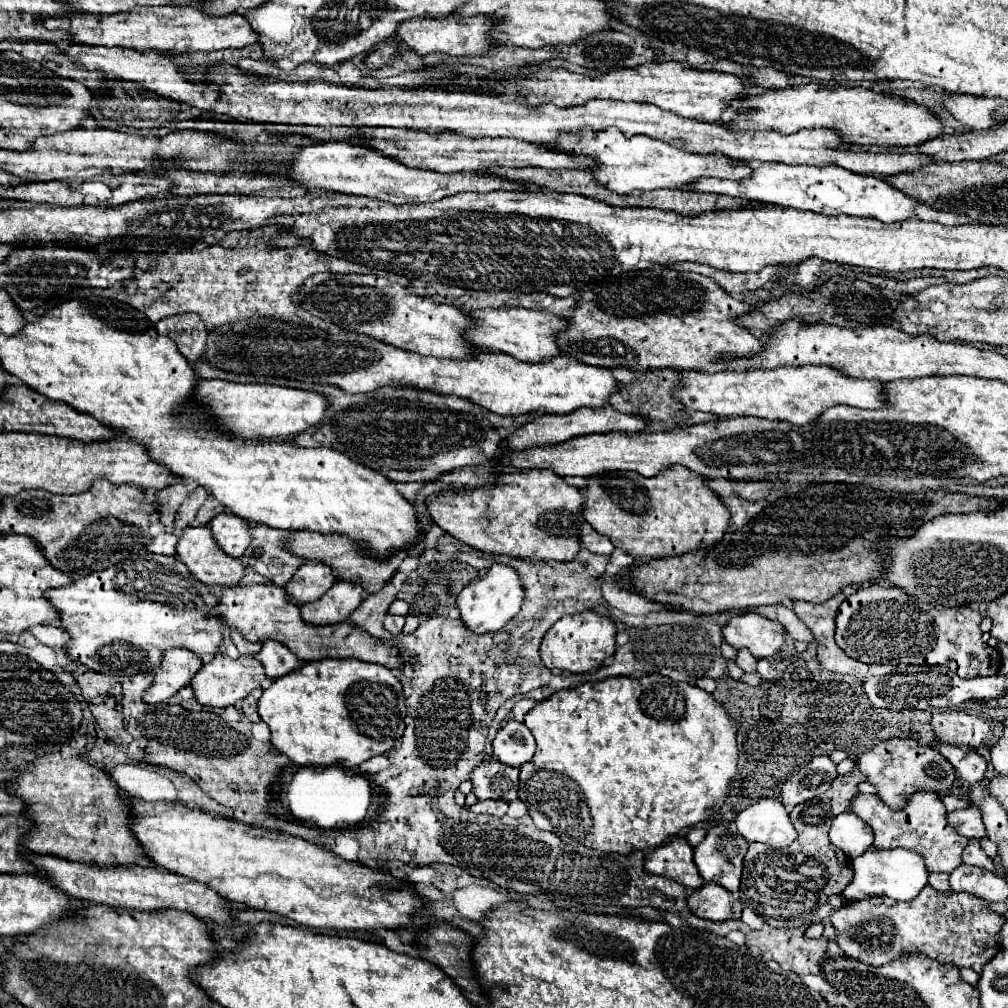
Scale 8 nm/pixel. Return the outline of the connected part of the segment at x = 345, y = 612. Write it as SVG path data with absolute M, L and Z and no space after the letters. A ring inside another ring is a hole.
M335 582L319 600L301 606L301 616L305 622L315 626L337 624L349 618L349 614L361 604L363 588L353 582Z

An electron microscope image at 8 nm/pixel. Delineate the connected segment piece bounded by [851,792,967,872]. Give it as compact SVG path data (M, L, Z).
M935 792L911 794L903 810L891 810L875 794L857 794L851 800L851 812L873 828L875 848L909 848L913 852L919 852L929 872L953 872L959 864L963 864L961 854L967 846L967 838L959 836L955 828L947 824L947 810Z

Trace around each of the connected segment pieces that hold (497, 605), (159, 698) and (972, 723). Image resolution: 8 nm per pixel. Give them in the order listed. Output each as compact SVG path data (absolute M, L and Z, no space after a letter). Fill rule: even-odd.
M495 562L491 568L485 570L483 576L477 576L469 584L465 584L465 588L457 596L457 608L461 610L461 618L465 626L469 626L473 632L477 634L495 632L503 628L507 620L511 620L519 612L523 596L525 596L525 590L519 582L517 570Z
M169 650L169 654L163 654L163 662L159 670L155 670L153 684L143 694L143 700L147 704L165 702L171 696L175 696L183 686L191 682L191 678L201 670L203 662L201 658L191 650Z
M945 710L945 712L933 714L931 726L933 726L933 732L939 738L939 742L949 744L949 746L967 746L969 750L977 750L981 746L985 750L991 750L1003 738L1003 730L1005 730L1005 726L997 720L983 720L979 716L971 716L971 714L955 712L955 710Z

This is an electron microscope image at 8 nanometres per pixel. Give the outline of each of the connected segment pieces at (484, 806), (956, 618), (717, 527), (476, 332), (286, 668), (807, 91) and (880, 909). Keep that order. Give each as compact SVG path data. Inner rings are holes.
M479 800L469 808L475 814L491 814L491 816L503 816L507 812L507 802L503 800Z
M873 582L871 586L859 588L855 594L847 596L837 612L837 644L845 654L867 664L927 664L927 666L947 666L961 678L993 676L999 672L1001 654L981 640L981 614L971 608L929 608L915 602L899 588L885 588Z
M673 466L651 478L645 478L637 472L605 472L591 476L583 516L599 534L609 536L617 548L623 548L633 558L683 556L687 552L713 550L713 546L717 546L727 534L731 522L731 512L719 494L715 494L699 474L681 466Z
M485 308L485 310L473 310L471 316L475 318L475 328L467 330L467 338L475 346L487 348L491 352L505 352L523 362L543 362L561 356L561 350L557 346L557 334L567 330L569 326L567 318L563 316L527 308L509 308L509 310Z
M265 640L261 644L261 650L251 654L251 658L259 660L265 668L265 674L269 678L279 678L285 676L287 672L295 670L299 666L299 660L295 658L295 654L291 654L287 650L287 646L283 646L277 640Z
M807 84L793 86L787 90L765 90L761 94L749 96L749 100L735 102L737 108L755 108L757 114L737 116L735 110L723 114L723 126L735 130L779 130L783 134L793 134L803 128L835 128L843 134L849 144L863 146L919 146L927 140L943 136L943 122L939 116L929 112L925 106L897 98L893 94L879 94L865 88L845 88L845 86L823 86Z
M929 884L919 892L917 898L909 900L909 904L899 904L895 900L889 900L885 896L867 898L859 904L843 904L837 912L831 914L831 924L835 926L837 934L835 940L843 954L859 958L863 962L871 962L873 966L881 966L887 962L893 962L901 952L913 952L923 950L929 958L945 964L951 962L955 966L969 966L973 970L981 970L983 964L999 952L997 946L997 934L1003 926L1005 918L1001 914L995 914L987 908L987 902L979 900L973 894L967 892L937 892Z

